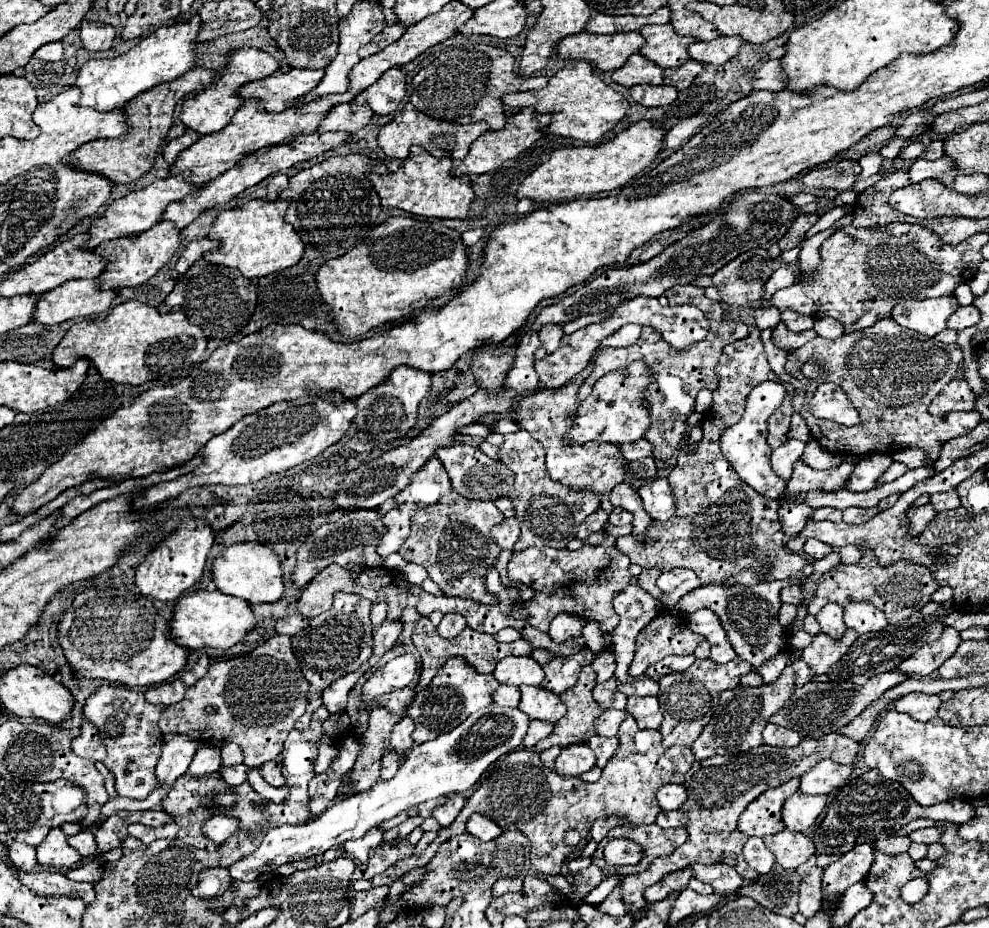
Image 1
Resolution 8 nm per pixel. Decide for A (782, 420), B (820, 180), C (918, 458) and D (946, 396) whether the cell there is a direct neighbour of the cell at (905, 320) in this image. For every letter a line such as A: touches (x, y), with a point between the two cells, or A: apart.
A: apart
B: apart
C: apart
D: apart

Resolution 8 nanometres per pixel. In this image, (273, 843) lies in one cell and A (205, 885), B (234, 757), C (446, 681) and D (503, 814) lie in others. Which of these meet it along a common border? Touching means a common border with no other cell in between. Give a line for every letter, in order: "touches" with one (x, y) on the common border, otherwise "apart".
A: touches (230, 875)
B: apart
C: touches (456, 726)
D: touches (489, 766)

